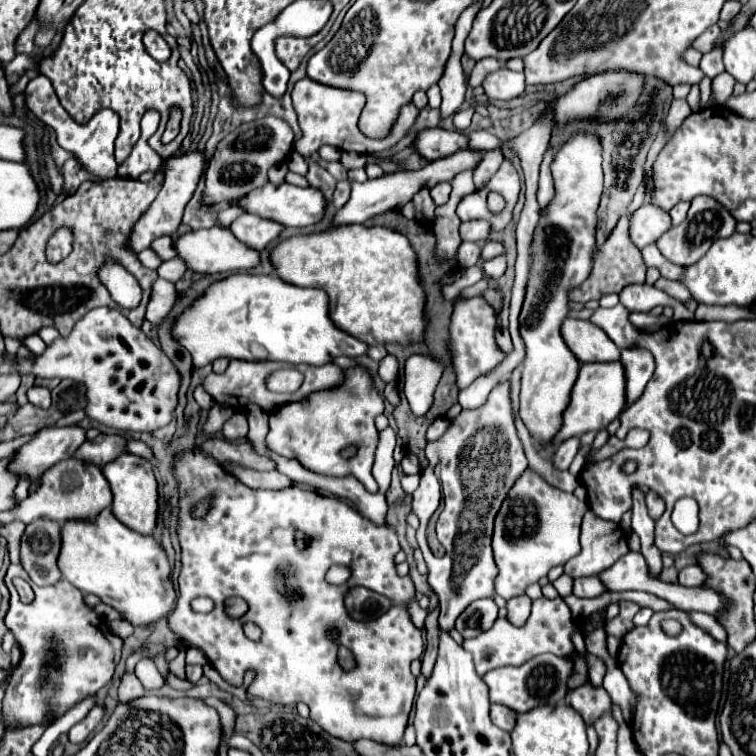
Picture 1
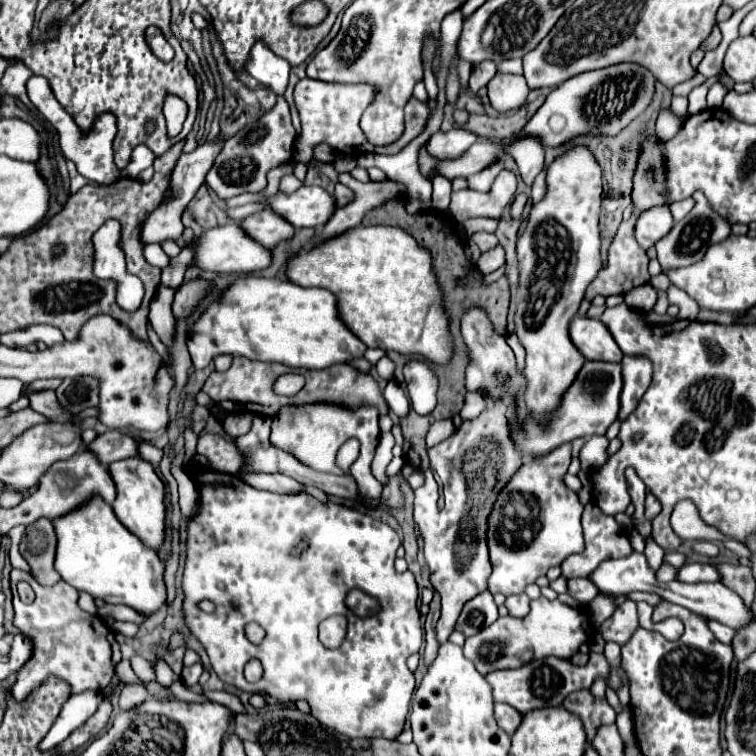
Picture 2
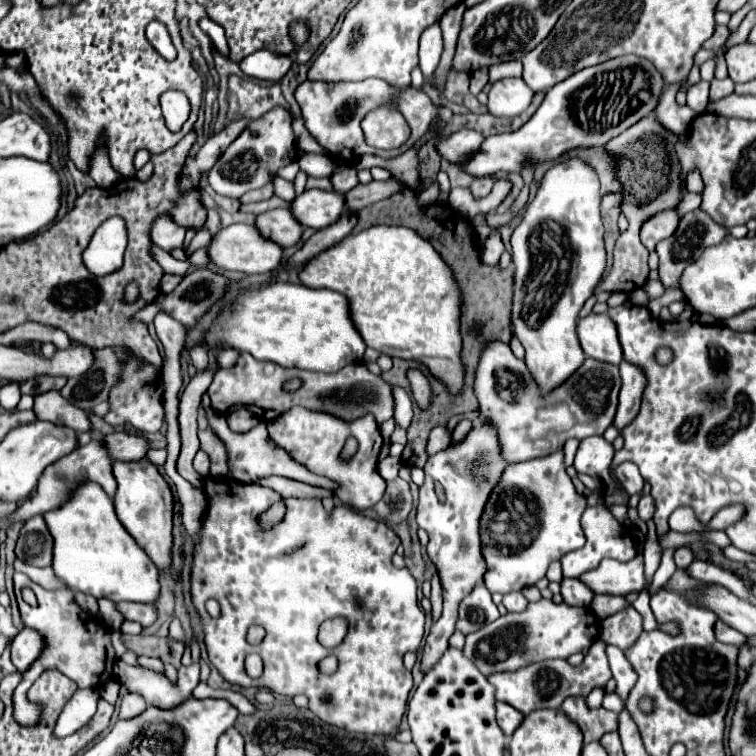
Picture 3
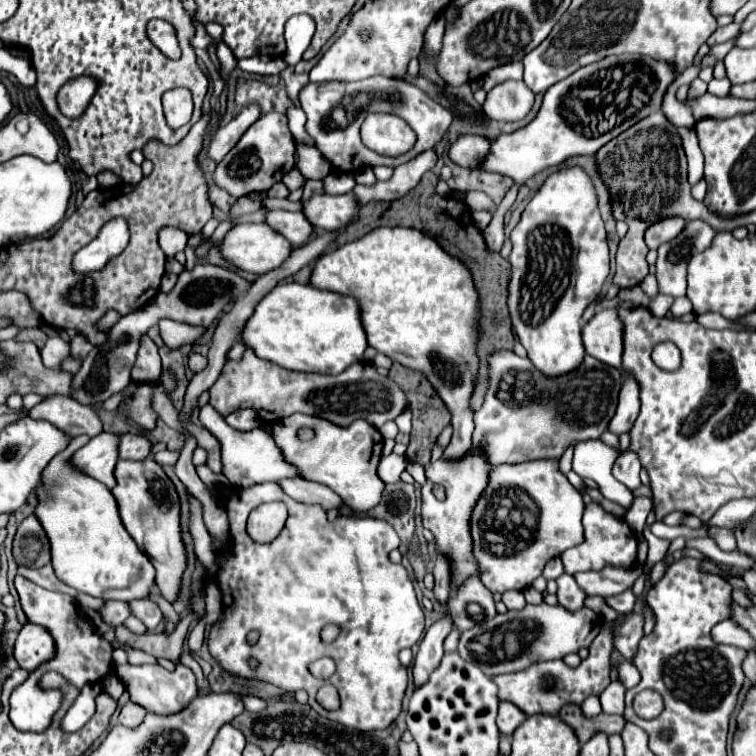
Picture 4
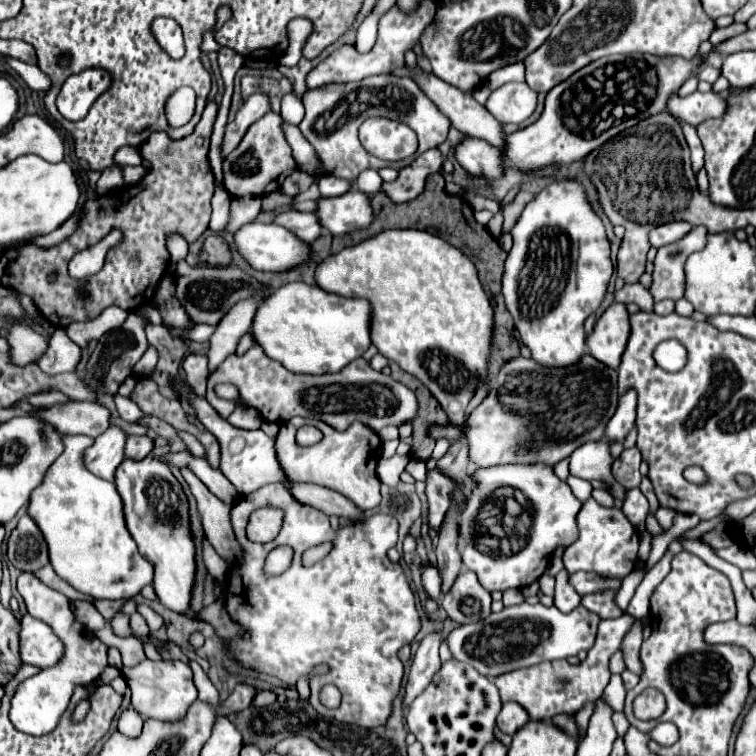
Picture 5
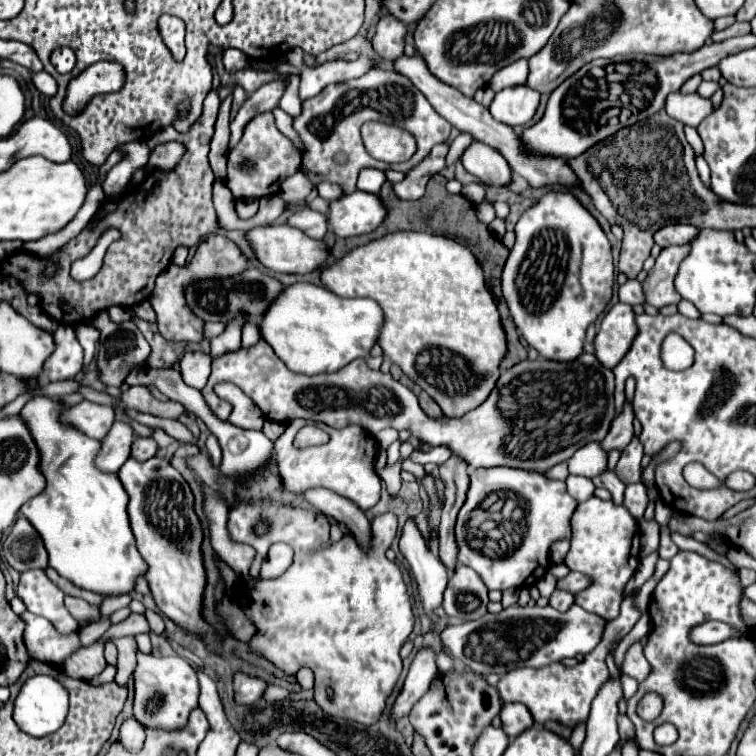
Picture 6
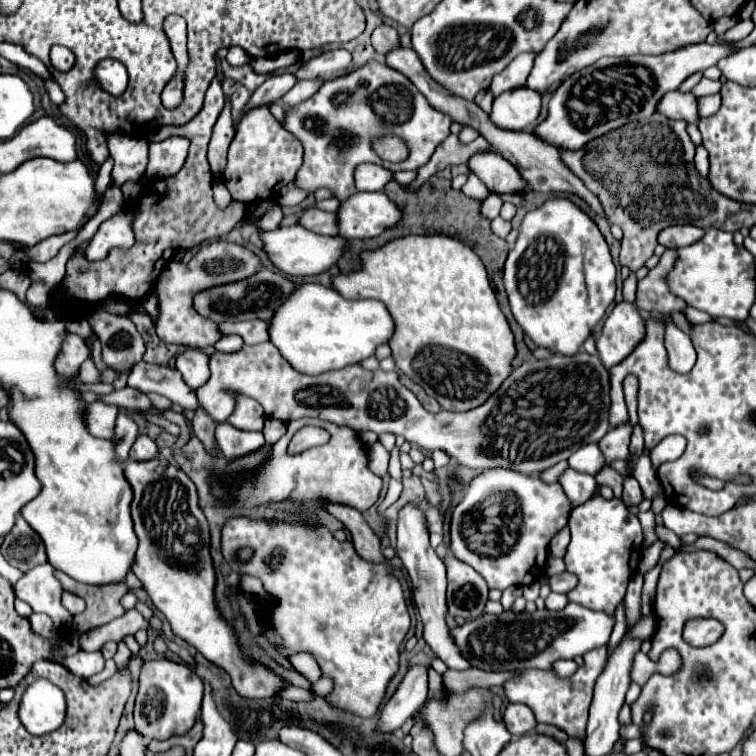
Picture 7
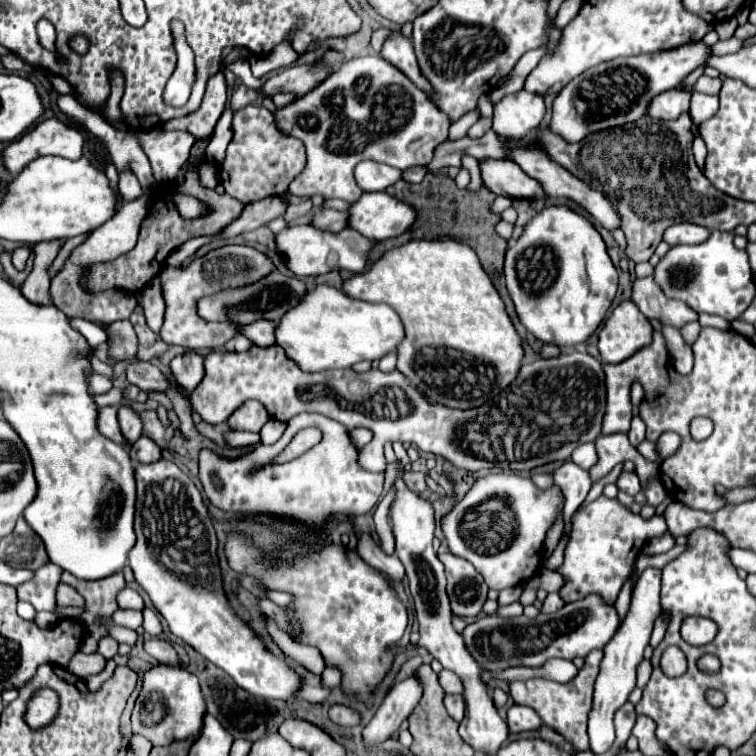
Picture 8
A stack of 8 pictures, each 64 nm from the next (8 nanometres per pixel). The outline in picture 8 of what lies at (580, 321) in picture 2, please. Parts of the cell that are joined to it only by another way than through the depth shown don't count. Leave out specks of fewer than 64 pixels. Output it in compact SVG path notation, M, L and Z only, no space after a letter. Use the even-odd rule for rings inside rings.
M624 300L600 330L598 350L602 362L622 362L652 342L652 324L632 300Z

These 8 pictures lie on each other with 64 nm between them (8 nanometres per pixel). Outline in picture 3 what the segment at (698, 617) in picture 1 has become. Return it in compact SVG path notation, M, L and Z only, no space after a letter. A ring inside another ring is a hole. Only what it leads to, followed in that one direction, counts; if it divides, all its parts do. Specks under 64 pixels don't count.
M718 620L718 622L716 622L714 632L716 632L716 638L718 638L720 642L724 642L724 644L742 646L742 644L746 644L746 640L748 640L748 638L746 638L742 632L736 632L732 626L724 624L722 620Z

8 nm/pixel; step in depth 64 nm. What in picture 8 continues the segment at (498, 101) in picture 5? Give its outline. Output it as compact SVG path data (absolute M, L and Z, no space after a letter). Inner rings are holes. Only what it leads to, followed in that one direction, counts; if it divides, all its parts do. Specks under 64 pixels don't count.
M520 90L516 94L502 98L494 106L492 130L506 140L518 140L536 130L542 124L544 116L546 116L544 98Z

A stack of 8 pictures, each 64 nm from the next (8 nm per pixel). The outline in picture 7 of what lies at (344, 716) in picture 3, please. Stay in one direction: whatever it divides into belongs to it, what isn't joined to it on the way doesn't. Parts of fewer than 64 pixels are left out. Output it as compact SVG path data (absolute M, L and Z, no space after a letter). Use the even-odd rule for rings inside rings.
M234 518L224 524L222 554L238 574L250 574L260 578L264 588L278 598L278 602L268 608L268 616L270 624L284 638L282 656L300 650L312 652L322 668L322 674L334 678L334 690L328 694L328 700L334 706L350 710L362 718L372 716L384 698L390 678L398 670L398 648L410 628L410 614L402 594L402 586L398 578L388 572L388 566L362 560L356 554L352 542L338 542L324 526L320 526L318 530L306 530L300 522L268 526L264 522L248 518ZM242 548L254 550L250 562L238 562L238 552ZM276 548L280 548L284 554L280 566L272 568Z

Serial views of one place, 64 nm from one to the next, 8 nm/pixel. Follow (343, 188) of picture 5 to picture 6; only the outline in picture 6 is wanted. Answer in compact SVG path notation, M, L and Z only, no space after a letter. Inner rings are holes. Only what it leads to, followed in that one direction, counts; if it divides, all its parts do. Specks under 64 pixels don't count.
M324 182L324 186L316 186L318 188L318 194L322 196L322 198L326 198L326 200L336 200L336 198L340 198L342 194L340 194L340 186L336 186L336 184L330 184L330 182Z

